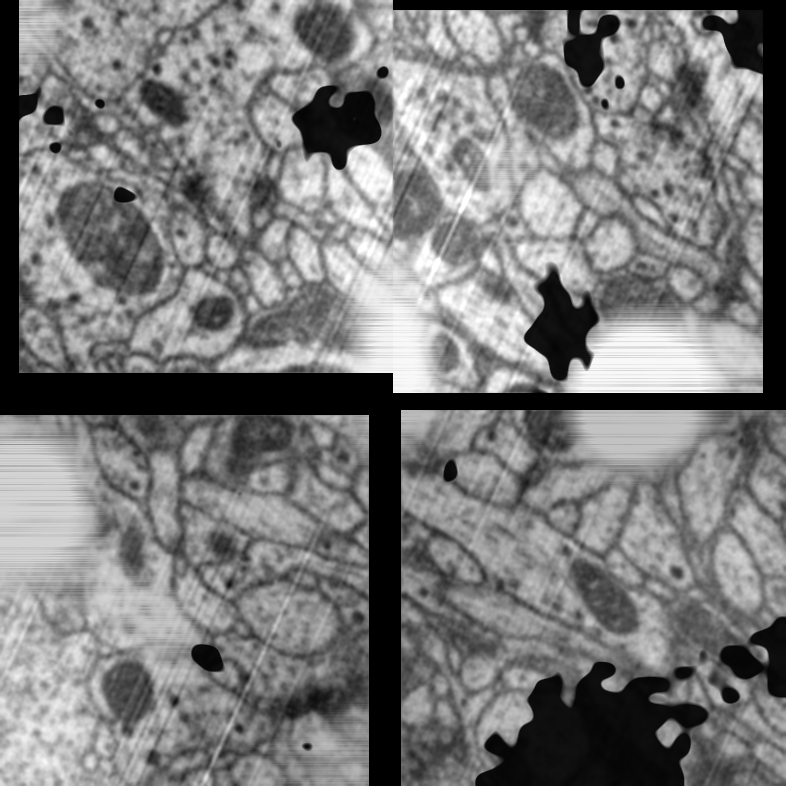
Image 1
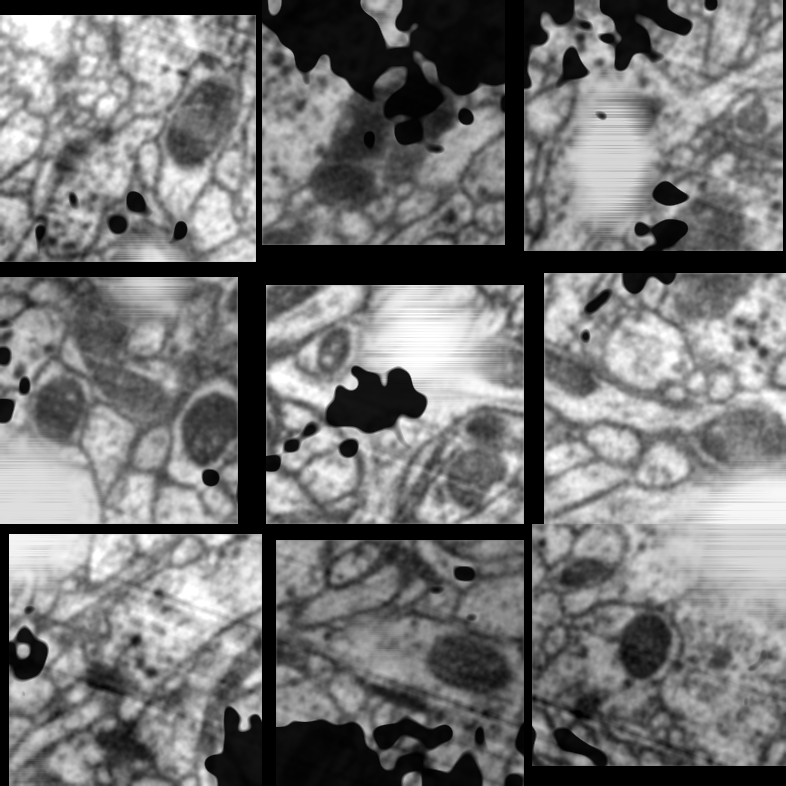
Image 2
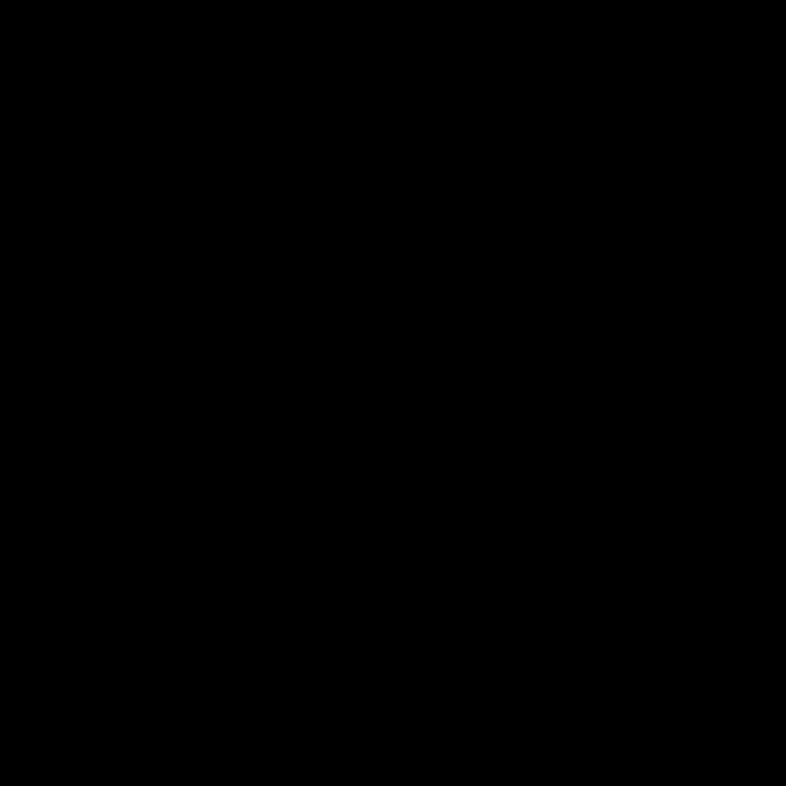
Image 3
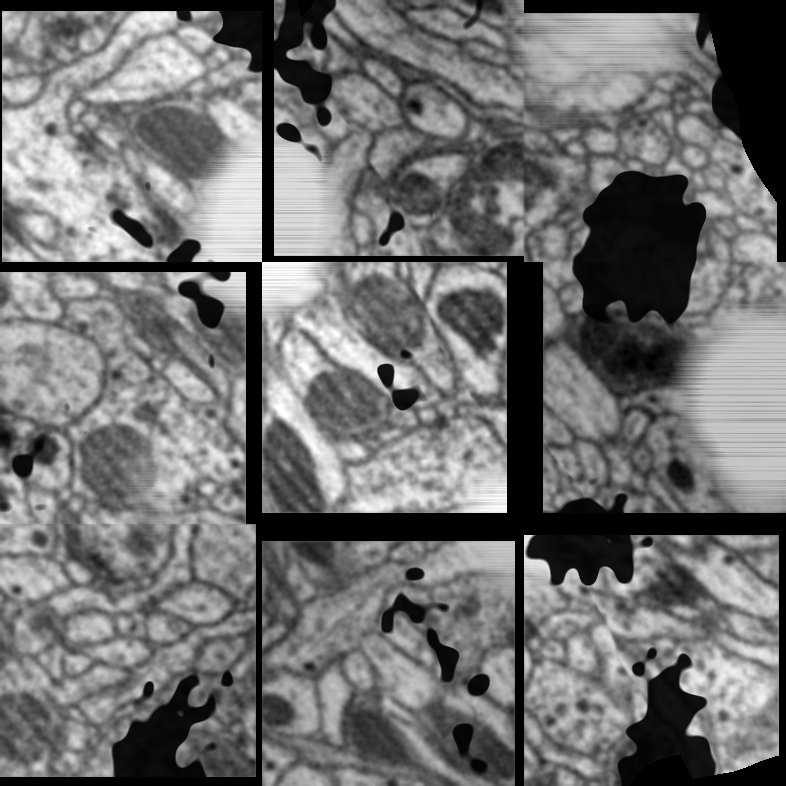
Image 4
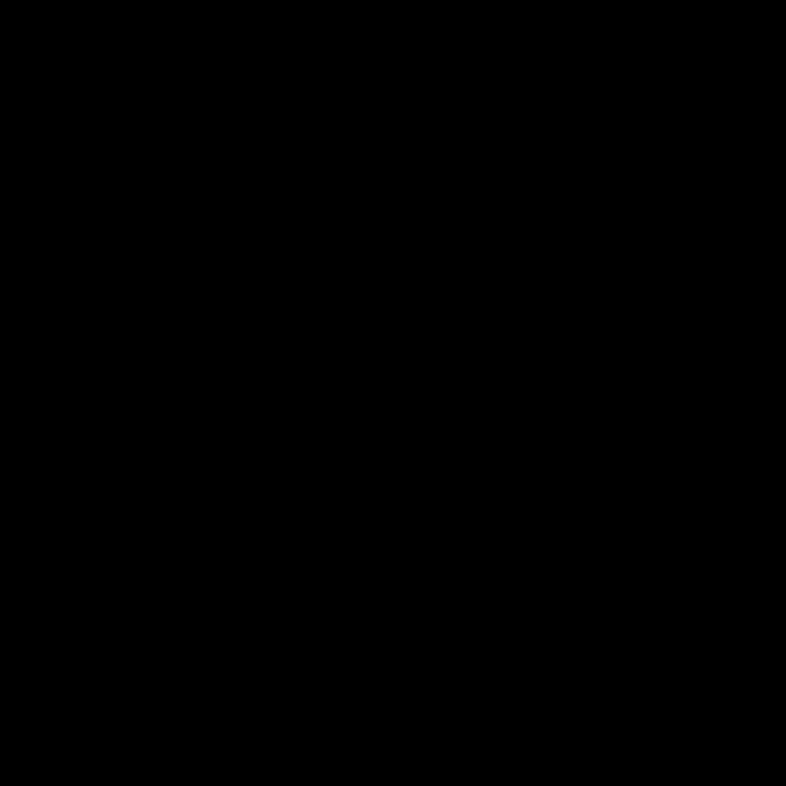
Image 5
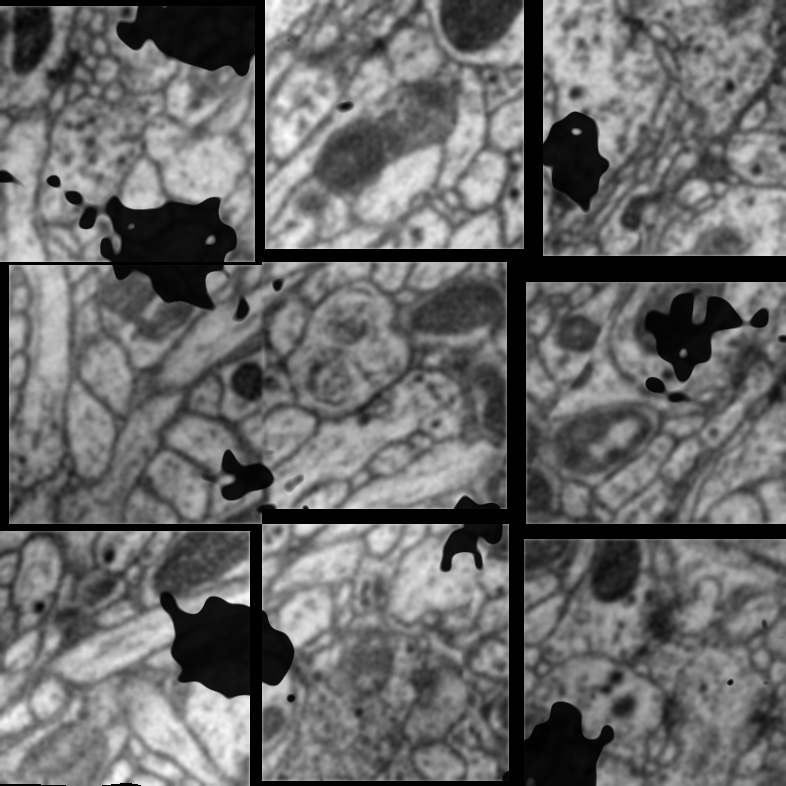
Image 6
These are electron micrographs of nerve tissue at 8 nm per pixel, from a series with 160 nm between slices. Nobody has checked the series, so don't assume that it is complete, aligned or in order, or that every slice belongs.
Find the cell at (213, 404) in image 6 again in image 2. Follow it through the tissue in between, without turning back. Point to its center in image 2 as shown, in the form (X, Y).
(150, 451)

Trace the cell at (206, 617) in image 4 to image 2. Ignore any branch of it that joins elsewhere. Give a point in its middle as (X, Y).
(552, 540)

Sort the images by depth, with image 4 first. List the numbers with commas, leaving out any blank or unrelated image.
4, 2, 1, 6

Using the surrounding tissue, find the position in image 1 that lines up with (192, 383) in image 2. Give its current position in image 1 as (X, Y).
(544, 378)

